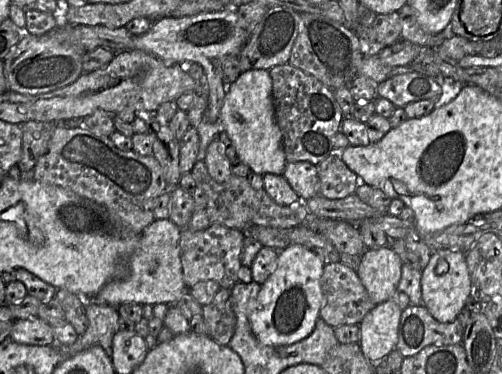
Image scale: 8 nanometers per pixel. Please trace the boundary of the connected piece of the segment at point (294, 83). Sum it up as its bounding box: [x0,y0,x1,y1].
[269,63,345,165]

